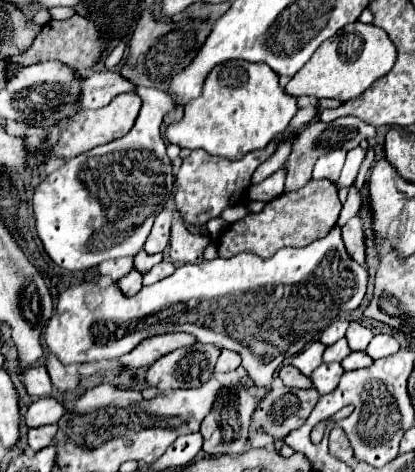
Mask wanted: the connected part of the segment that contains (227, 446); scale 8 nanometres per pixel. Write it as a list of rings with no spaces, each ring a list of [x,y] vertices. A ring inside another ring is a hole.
[[[236,383],[234,387],[224,387],[222,393],[218,393],[214,401],[214,409],[204,417],[200,433],[204,437],[204,453],[206,455],[238,455],[244,451],[246,439],[248,439],[248,429],[250,429],[250,417],[256,409],[256,395],[248,391],[244,383]]]

